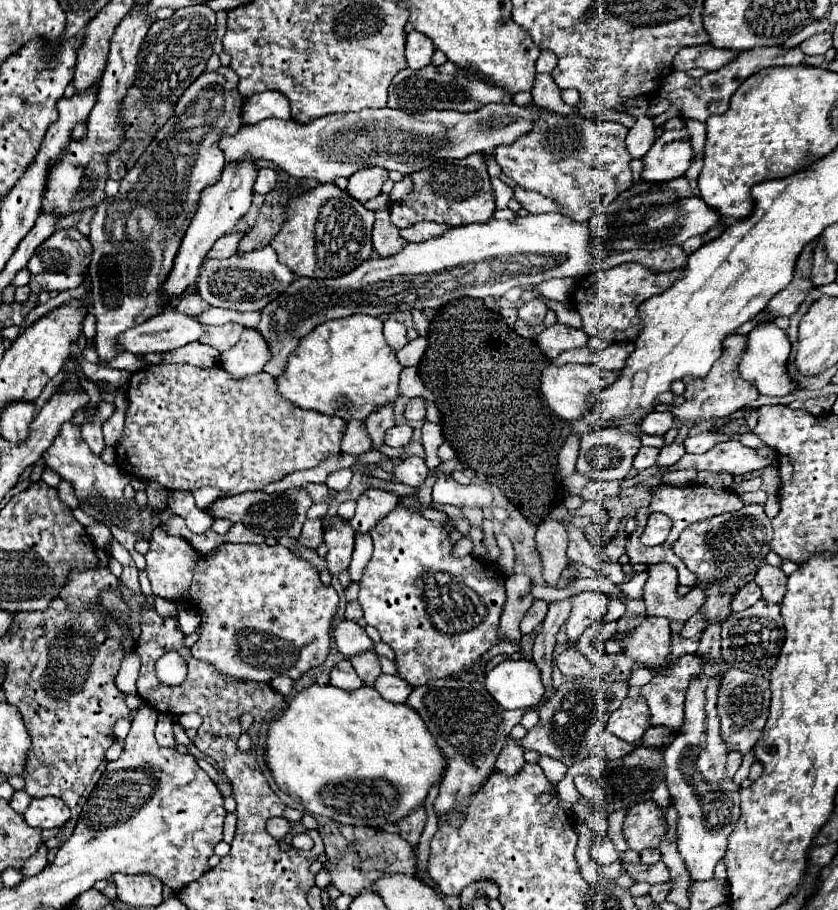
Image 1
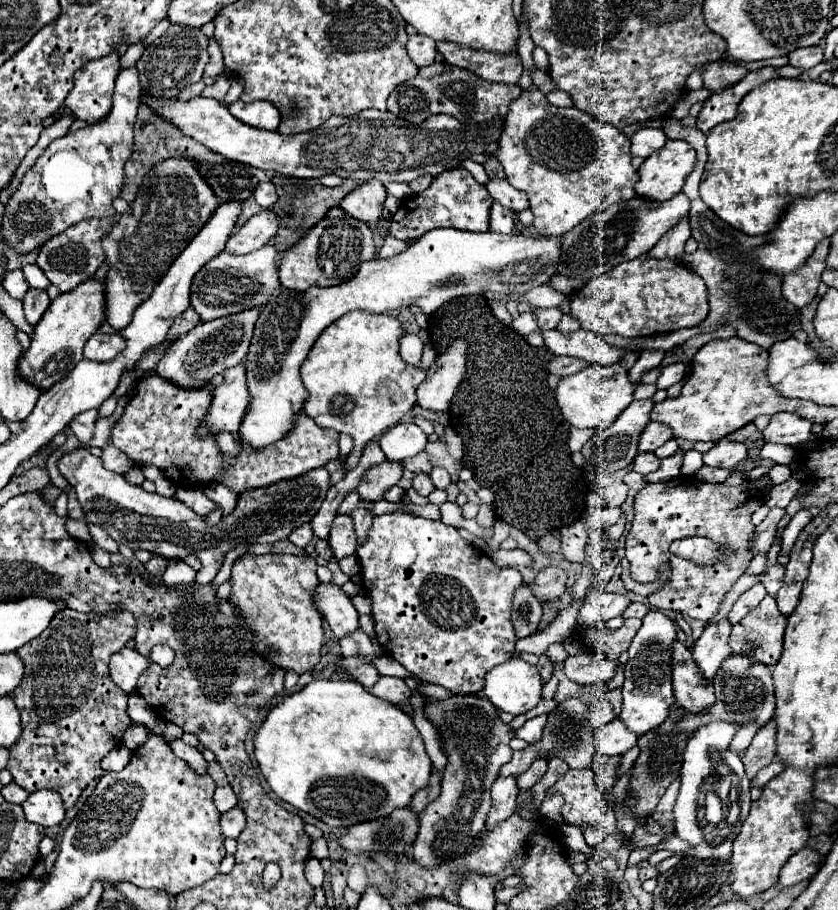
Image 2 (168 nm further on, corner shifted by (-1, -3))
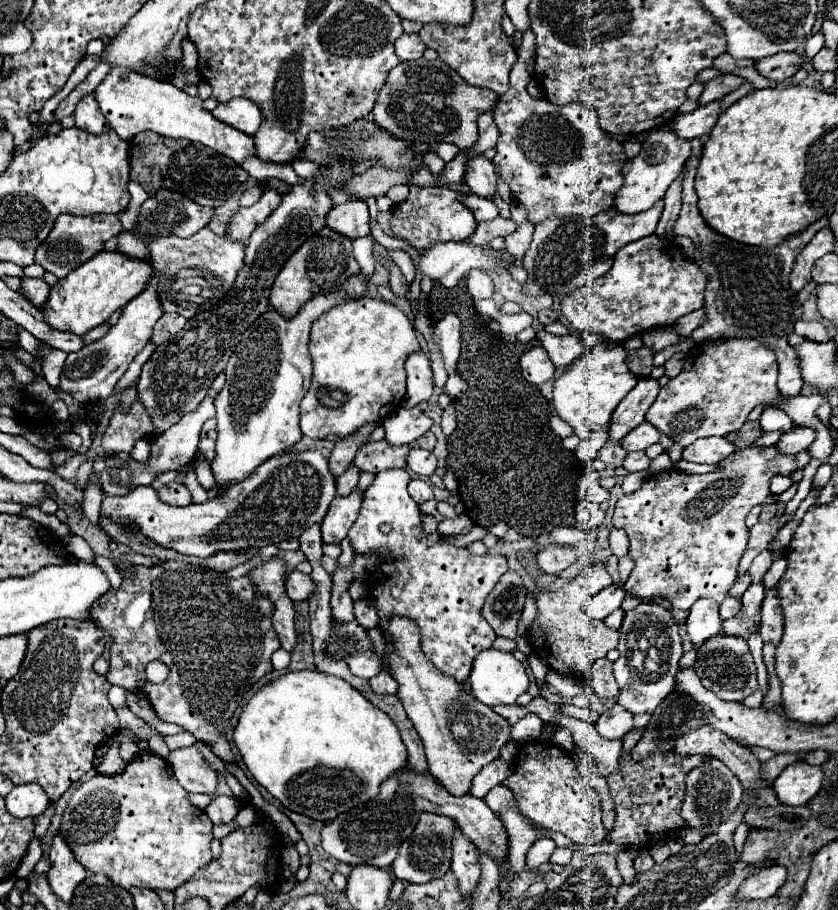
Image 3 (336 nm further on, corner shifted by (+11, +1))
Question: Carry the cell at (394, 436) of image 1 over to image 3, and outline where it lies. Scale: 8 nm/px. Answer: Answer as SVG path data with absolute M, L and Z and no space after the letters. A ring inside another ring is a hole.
M399 407L395 413L391 413L391 417L385 417L381 425L385 429L385 441L389 445L401 447L401 445L409 445L425 431L429 431L431 423L433 421L425 415L421 407L413 407L413 409Z

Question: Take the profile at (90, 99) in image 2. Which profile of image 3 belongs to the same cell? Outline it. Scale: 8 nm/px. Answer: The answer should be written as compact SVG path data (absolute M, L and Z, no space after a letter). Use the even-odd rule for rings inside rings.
M87 93L79 101L79 105L75 109L75 123L79 129L83 129L87 133L103 133L109 129L109 123L103 117L99 103L95 99L95 93Z

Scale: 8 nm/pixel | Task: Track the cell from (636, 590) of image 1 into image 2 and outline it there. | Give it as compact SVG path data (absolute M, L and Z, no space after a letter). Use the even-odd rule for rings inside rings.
M651 609L643 617L643 625L629 647L629 661L625 665L623 711L619 717L635 735L643 735L659 727L667 717L671 705L675 705L675 695L671 689L671 653L675 641L677 629L671 617L659 609Z

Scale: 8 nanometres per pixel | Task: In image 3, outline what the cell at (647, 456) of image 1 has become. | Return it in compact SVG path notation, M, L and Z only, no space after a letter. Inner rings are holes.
M645 451L630 452L623 462L623 467L629 473L635 473L639 471L645 471L649 467L651 459L647 457Z

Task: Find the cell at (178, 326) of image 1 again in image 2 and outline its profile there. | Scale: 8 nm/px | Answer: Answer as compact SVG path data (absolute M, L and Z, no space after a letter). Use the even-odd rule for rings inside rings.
M95 333L87 343L85 343L85 357L91 361L111 361L115 359L121 351L125 349L125 339L115 333L115 335L103 335Z

